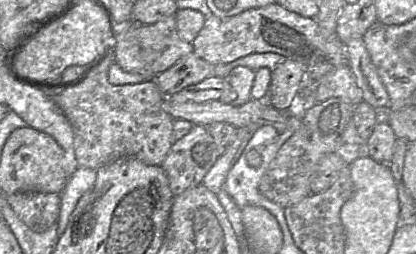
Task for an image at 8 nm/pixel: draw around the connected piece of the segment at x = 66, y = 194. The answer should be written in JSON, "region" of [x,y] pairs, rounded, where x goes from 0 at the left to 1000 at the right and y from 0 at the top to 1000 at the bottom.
{"region":[[[188,657],[161,705],[144,768],[144,835],[137,866],[139,937],[156,906],[192,776],[228,720],[231,669]]]}

